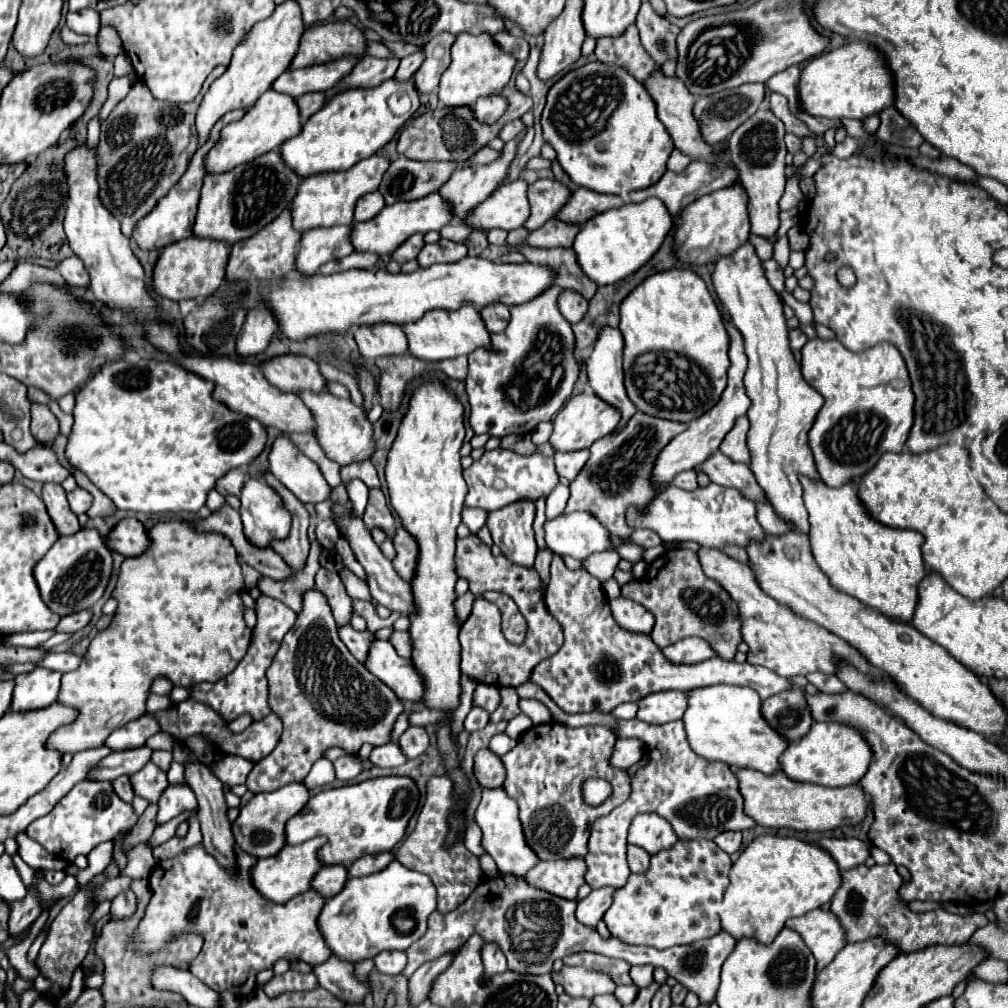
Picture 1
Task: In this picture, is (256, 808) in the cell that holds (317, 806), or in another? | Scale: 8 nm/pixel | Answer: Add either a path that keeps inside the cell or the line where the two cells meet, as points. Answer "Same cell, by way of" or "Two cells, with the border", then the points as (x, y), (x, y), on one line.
Two cells, with the border (287, 843), (285, 837), (286, 822), (292, 816), (298, 814), (311, 797)

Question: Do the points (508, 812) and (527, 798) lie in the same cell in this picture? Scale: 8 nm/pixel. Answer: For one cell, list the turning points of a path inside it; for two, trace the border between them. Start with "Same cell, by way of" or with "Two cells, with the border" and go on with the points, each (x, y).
Two cells, with the border (502, 787), (506, 790), (508, 796), (517, 802), (523, 833), (526, 835), (527, 845), (530, 846)

